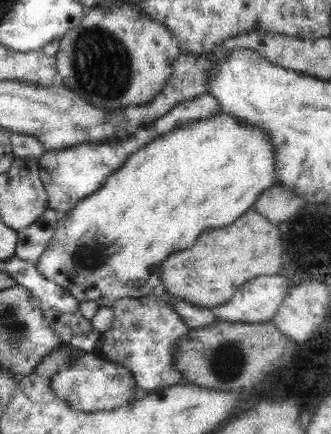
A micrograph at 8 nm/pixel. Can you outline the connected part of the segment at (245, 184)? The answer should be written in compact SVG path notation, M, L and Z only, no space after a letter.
M221 110L213 117L191 120L176 127L171 133L160 135L152 139L152 142L139 148L126 159L126 162L118 170L108 176L106 182L95 193L83 198L68 213L61 214L55 236L52 236L48 246L44 248L44 252L36 262L36 267L46 279L64 287L68 293L78 299L78 302L96 301L100 307L112 308L119 298L148 296L152 294L154 287L161 283L160 266L162 261L168 258L169 254L190 248L204 230L216 230L215 228L228 226L243 216L257 202L256 198L266 188L277 184L276 169L274 168L276 168L274 145L270 141L270 135L264 129L254 127L254 125L246 125L244 121L240 121L232 115L226 115Z

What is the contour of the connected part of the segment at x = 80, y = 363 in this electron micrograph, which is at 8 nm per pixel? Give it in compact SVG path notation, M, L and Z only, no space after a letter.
M95 352L74 353L71 359L50 378L51 391L66 401L70 409L84 413L114 410L129 405L140 394L127 368L100 358Z

